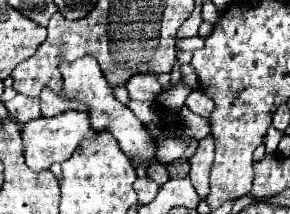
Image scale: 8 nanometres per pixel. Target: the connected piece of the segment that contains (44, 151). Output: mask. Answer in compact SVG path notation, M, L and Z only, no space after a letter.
M63 111L55 117L37 117L31 123L21 127L23 139L25 139L25 163L33 171L49 169L53 163L61 163L73 155L73 151L81 145L83 137L93 137L95 131L87 123L85 111Z

